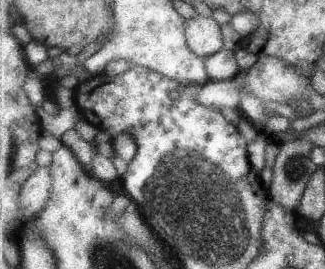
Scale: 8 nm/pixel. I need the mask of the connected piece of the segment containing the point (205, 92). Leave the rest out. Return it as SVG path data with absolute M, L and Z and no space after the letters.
M235 80L208 81L196 94L196 102L203 103L217 111L223 108L237 109L239 104L239 84Z

